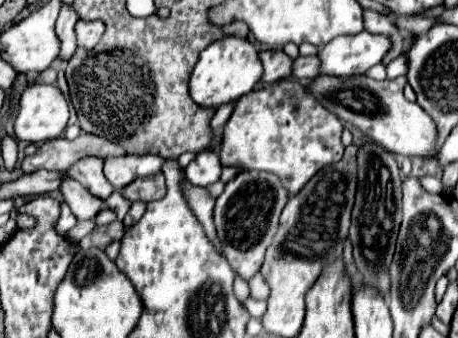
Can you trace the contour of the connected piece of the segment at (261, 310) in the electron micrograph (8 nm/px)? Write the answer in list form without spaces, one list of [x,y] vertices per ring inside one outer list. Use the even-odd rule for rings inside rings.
[[[249,298],[249,300],[245,300],[243,304],[245,304],[245,308],[249,310],[249,314],[251,314],[253,318],[263,318],[263,314],[267,312],[267,302],[265,302],[265,300]]]

